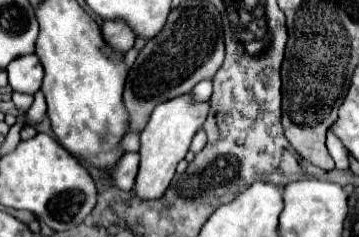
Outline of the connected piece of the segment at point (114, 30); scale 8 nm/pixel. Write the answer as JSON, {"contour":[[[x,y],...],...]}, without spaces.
{"contour":[[[124,19],[104,21],[102,33],[104,33],[104,39],[108,41],[108,45],[112,45],[120,53],[126,53],[136,41],[136,33],[128,27],[128,23]]]}

